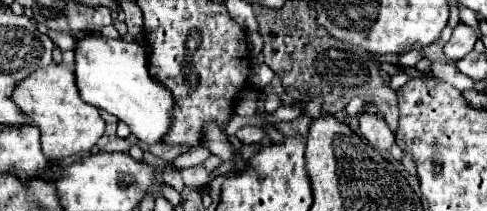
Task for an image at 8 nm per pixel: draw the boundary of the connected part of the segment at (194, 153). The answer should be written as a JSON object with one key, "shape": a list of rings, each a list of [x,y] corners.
{"shape":[[[199,145],[199,147],[191,147],[185,153],[181,153],[173,163],[177,169],[183,169],[183,167],[193,167],[197,163],[203,163],[207,157],[211,157],[211,151],[203,145]]]}

